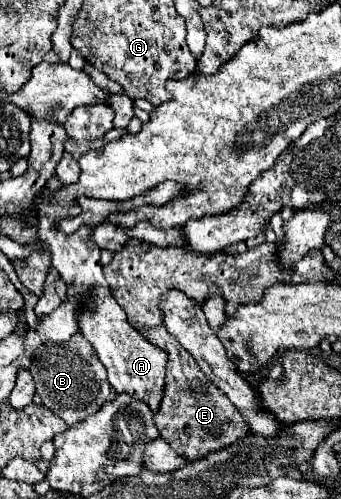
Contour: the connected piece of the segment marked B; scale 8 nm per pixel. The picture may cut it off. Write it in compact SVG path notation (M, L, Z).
M74 335L66 345L42 345L30 363L30 373L36 383L36 393L42 397L44 405L68 421L70 427L96 413L106 401L112 401L116 397L108 385L104 365L100 365L96 351L80 335Z

